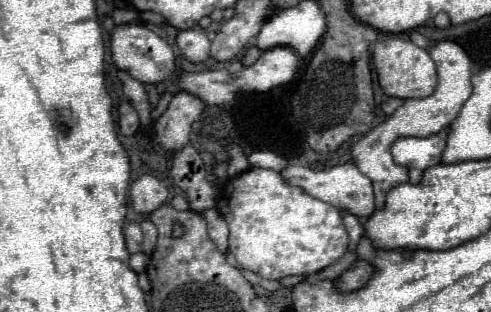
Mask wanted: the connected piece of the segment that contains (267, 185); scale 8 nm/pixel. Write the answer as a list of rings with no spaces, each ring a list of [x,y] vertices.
[[[248,169],[242,175],[232,177],[226,183],[226,189],[222,187],[218,195],[218,211],[228,223],[228,247],[234,253],[238,265],[258,273],[264,279],[280,281],[288,275],[312,275],[340,259],[348,247],[348,231],[342,223],[342,211],[330,203],[306,195],[298,187],[290,187],[272,169]]]

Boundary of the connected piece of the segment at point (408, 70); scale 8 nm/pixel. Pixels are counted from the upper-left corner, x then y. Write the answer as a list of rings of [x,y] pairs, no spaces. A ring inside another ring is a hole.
[[[390,37],[384,41],[378,41],[374,45],[374,67],[378,73],[378,83],[382,91],[390,97],[400,97],[400,99],[418,99],[418,97],[428,97],[434,87],[436,87],[436,65],[430,57],[430,53],[412,41],[400,39],[400,37]]]

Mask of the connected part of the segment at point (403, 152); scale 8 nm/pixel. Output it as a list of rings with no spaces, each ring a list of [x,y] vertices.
[[[442,129],[430,137],[400,137],[392,143],[392,157],[396,165],[404,167],[410,175],[410,183],[420,183],[422,173],[442,161],[446,137],[450,129]]]

